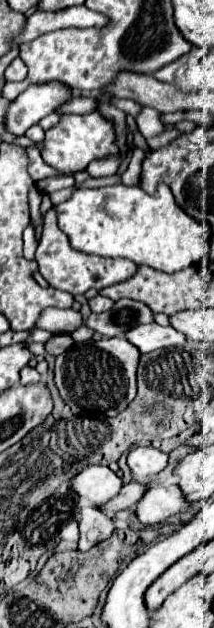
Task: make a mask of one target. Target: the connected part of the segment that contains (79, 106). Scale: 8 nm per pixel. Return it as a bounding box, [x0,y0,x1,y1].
[55,97,98,115]

